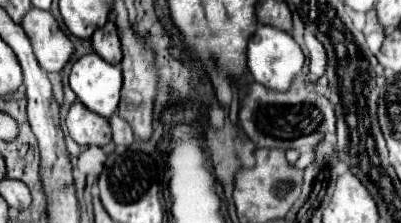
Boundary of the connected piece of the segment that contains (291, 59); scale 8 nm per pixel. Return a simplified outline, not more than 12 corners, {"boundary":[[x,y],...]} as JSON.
{"boundary":[[259,24],[247,46],[255,82],[287,92],[305,54],[289,32]]}

